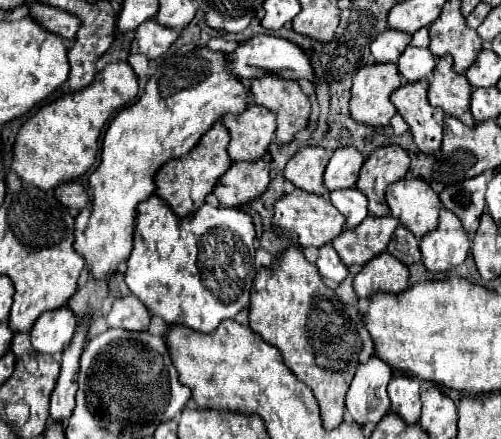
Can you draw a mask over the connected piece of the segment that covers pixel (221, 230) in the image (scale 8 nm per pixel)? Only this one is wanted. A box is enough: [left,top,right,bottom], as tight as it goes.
[108,194,256,334]

